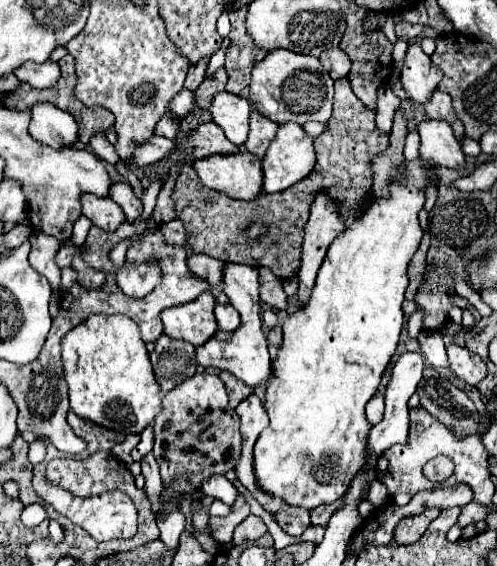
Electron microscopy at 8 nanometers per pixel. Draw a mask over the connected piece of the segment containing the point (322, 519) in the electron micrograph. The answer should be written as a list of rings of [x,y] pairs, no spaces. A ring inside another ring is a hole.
[[[339,500],[333,502],[333,504],[327,504],[327,506],[317,506],[315,510],[311,510],[311,524],[321,524],[325,526],[329,522],[329,516],[331,512],[339,506]]]

